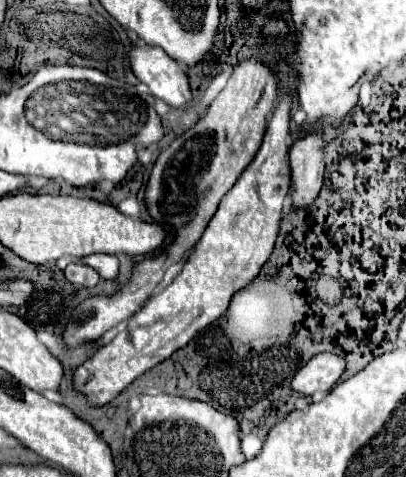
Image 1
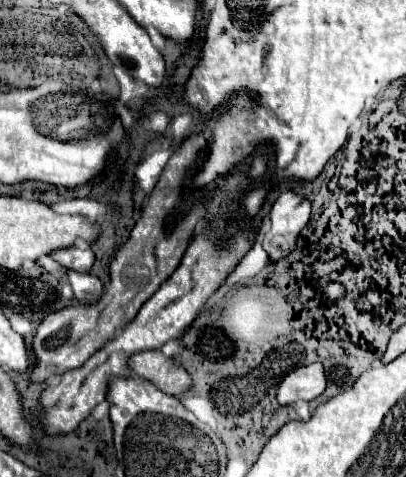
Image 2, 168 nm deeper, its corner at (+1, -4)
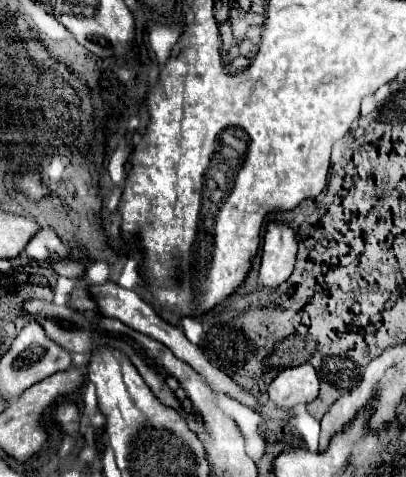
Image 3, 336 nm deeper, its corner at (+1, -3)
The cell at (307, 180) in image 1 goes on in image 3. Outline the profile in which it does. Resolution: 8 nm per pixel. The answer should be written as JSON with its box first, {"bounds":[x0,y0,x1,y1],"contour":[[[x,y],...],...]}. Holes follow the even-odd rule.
{"bounds":[259,223,297,289],"contour":[[[271,223],[267,227],[263,251],[261,251],[261,269],[259,281],[263,289],[277,289],[285,283],[293,271],[297,255],[295,231],[287,223]]]}

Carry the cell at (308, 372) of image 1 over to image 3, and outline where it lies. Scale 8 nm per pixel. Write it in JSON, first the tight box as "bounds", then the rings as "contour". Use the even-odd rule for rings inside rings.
{"bounds":[269,363,319,409],"contour":[[[303,363],[299,367],[291,367],[281,371],[271,383],[269,383],[269,399],[283,407],[293,409],[301,403],[311,403],[319,393],[319,379],[313,369],[313,365]]]}

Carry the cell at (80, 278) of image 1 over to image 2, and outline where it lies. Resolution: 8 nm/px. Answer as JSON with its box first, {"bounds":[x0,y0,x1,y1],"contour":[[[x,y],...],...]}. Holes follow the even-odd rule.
{"bounds":[67,272,103,302],"contour":[[[67,272],[67,282],[73,288],[73,294],[79,302],[93,302],[99,300],[103,294],[103,284],[99,278],[91,274],[81,274],[81,272]]]}

